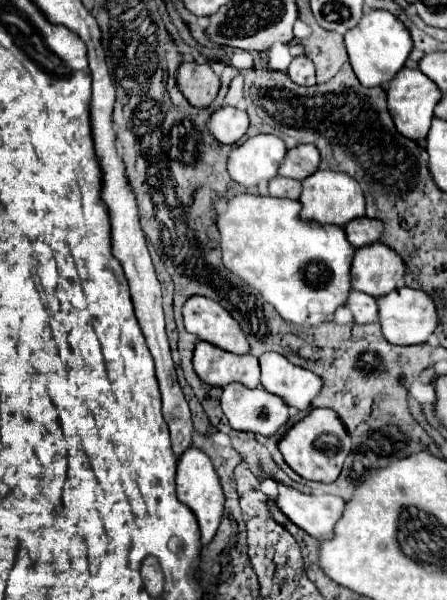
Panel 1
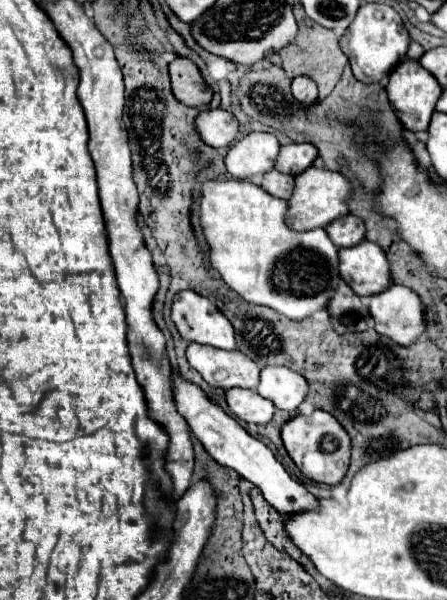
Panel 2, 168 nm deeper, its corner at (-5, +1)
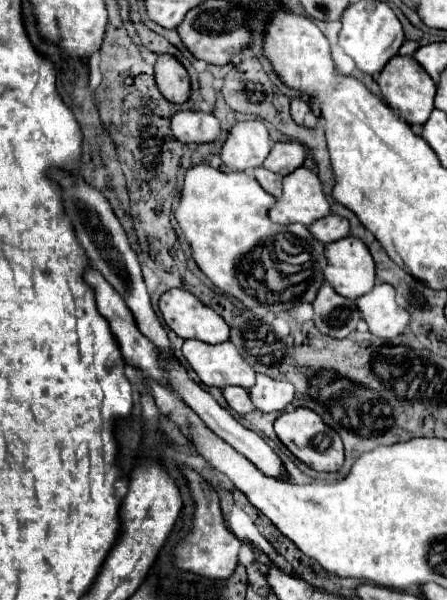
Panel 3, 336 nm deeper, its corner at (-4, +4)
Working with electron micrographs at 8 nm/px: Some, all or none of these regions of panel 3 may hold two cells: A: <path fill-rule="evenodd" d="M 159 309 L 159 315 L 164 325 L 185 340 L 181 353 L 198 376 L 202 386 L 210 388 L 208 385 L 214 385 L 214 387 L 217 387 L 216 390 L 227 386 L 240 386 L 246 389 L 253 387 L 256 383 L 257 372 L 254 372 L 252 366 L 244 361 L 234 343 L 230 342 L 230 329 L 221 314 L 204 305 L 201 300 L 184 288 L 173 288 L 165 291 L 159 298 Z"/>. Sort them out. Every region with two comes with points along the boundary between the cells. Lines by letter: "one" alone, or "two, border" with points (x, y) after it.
A: two, border (185, 340), (187, 338), (197, 338), (211, 344), (229, 340)

